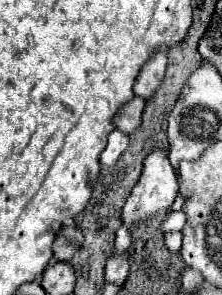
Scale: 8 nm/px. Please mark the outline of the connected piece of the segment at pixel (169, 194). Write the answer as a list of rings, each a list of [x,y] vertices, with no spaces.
[[[155,149],[145,157],[143,173],[123,207],[123,223],[135,227],[139,221],[171,207],[179,191],[177,173],[167,159],[167,149]]]

